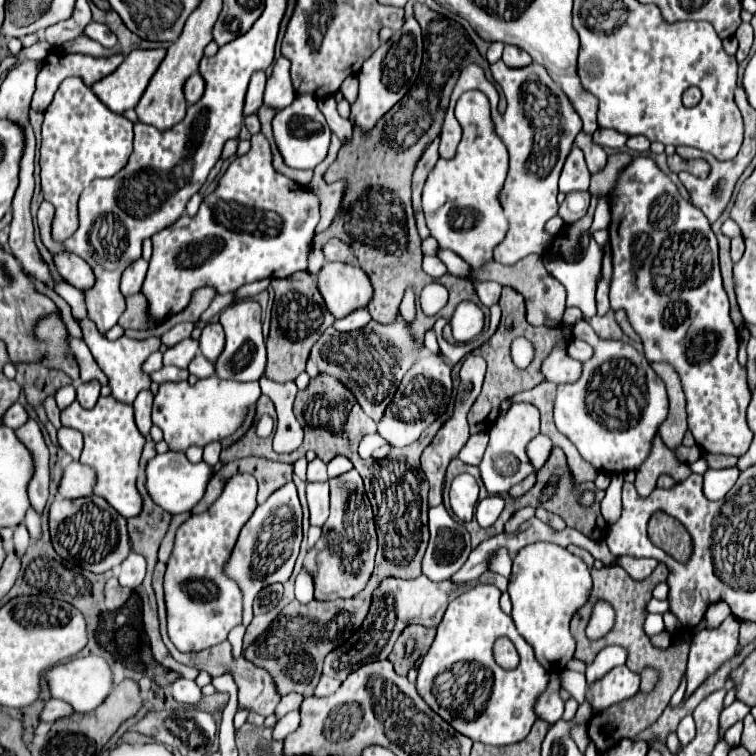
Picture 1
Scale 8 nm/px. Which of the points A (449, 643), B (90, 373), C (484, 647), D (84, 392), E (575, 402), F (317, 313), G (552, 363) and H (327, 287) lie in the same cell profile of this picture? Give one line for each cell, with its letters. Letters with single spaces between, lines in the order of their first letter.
A C
B
D
E
F
G
H

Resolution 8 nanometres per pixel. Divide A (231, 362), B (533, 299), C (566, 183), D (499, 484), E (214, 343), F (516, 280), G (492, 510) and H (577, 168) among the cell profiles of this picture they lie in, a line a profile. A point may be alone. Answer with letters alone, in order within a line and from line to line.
A
B F
C H
D
E
G

